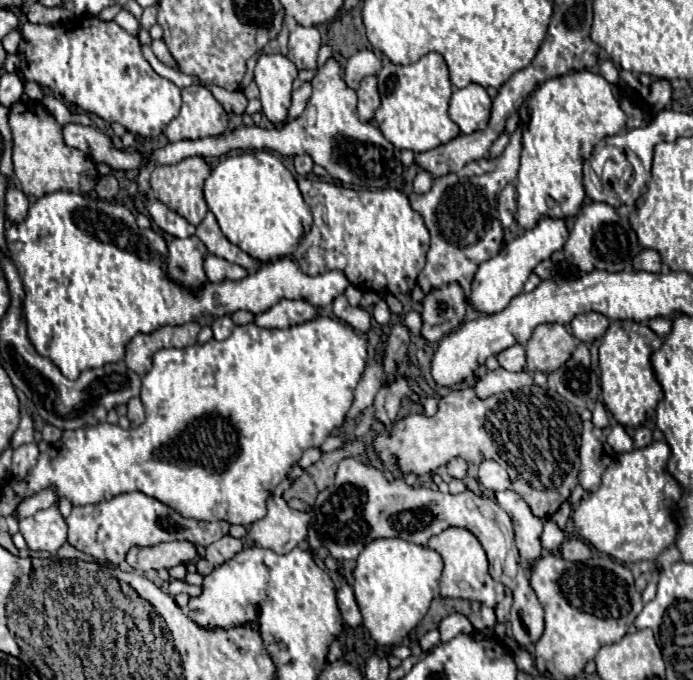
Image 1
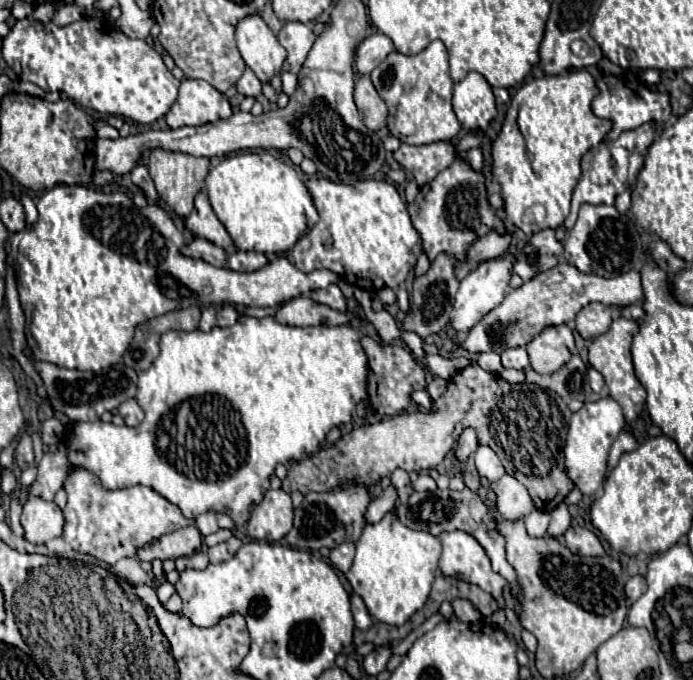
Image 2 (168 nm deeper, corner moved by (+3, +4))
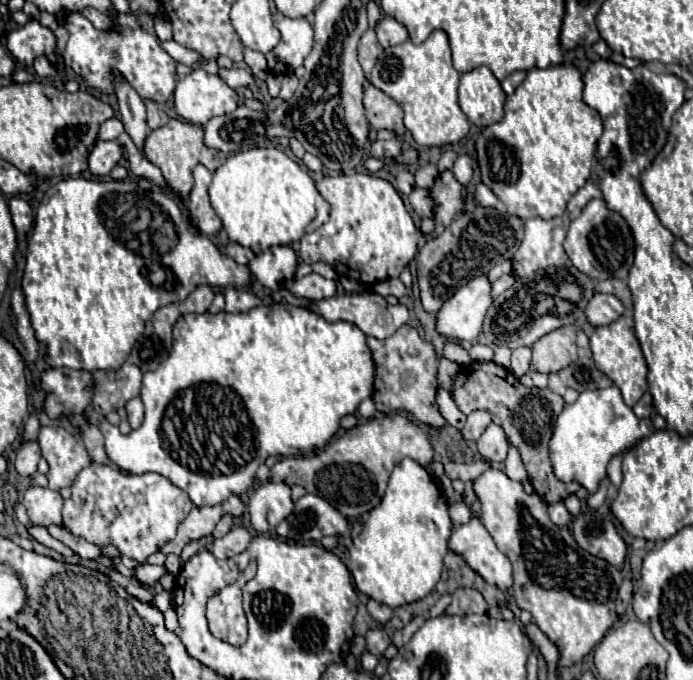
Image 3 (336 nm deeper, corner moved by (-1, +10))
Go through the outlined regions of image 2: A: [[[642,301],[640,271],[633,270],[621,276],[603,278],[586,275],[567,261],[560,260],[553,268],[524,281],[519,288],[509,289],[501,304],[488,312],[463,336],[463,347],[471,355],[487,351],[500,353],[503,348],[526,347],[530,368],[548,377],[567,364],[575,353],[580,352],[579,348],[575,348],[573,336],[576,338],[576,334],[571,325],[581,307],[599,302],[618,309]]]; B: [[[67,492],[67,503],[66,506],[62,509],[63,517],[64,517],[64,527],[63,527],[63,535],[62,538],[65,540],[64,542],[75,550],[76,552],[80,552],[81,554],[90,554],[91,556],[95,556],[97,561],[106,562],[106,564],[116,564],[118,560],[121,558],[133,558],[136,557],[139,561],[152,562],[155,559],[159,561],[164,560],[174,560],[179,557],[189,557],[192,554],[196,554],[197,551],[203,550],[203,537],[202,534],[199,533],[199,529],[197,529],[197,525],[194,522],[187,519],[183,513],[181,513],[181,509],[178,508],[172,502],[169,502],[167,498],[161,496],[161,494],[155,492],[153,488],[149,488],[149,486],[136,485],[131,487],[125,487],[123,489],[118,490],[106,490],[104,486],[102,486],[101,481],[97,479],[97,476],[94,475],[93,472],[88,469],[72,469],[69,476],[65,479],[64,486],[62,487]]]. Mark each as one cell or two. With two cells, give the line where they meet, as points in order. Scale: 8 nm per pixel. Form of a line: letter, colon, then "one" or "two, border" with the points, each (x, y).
A: two, border (571, 324), (561, 323), (545, 327), (525, 346)
B: two, border (194, 523), (161, 535), (141, 547), (136, 552), (136, 556)

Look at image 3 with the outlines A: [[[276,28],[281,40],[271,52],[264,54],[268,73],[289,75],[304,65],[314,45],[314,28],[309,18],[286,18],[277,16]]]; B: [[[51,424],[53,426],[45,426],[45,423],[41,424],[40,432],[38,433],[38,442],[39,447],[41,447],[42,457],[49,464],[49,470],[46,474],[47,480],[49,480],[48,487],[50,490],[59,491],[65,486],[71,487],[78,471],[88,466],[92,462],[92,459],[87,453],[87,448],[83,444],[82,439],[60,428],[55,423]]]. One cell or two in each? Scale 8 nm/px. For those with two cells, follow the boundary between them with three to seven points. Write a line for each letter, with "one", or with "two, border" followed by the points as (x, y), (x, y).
A: one
B: one

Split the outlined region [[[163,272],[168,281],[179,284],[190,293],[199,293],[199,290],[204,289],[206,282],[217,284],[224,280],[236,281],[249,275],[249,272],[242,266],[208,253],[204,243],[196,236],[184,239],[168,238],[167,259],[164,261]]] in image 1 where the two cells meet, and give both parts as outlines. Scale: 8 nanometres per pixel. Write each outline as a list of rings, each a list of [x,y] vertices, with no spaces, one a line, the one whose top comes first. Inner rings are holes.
[[[196,236],[184,239],[168,238],[167,259],[163,269],[165,277],[190,293],[199,293],[207,281],[203,269],[206,253],[206,246]]]
[[[206,253],[204,256],[203,269],[207,277],[206,282],[214,284],[224,280],[242,280],[242,278],[246,278],[249,275],[249,272],[242,266],[210,253]]]

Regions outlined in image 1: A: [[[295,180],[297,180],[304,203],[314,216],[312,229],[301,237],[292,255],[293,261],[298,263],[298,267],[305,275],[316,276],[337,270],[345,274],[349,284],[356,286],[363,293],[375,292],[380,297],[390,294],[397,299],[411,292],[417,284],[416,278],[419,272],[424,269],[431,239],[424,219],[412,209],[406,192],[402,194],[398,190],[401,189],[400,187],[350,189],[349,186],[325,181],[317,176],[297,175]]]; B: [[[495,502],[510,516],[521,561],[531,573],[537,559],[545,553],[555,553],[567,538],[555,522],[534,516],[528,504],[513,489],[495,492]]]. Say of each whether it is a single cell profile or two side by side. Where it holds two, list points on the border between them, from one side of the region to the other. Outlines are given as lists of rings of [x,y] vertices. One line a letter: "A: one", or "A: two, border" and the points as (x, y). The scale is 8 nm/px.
A: one
B: two, border (545, 519), (540, 536), (541, 546), (545, 552)

